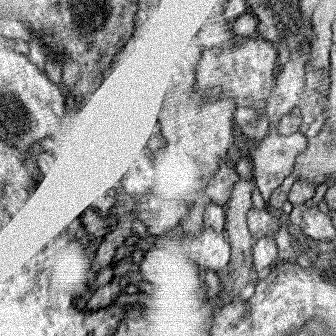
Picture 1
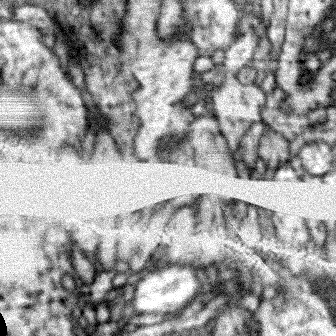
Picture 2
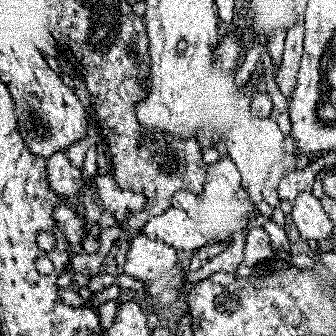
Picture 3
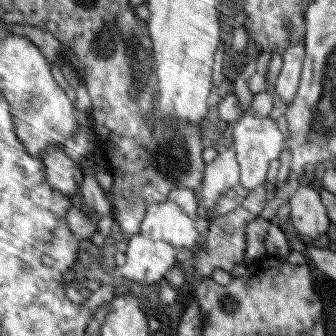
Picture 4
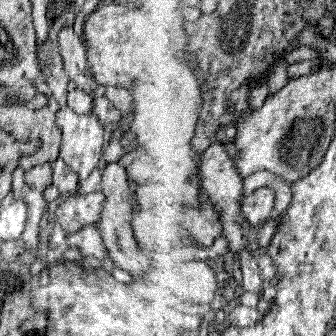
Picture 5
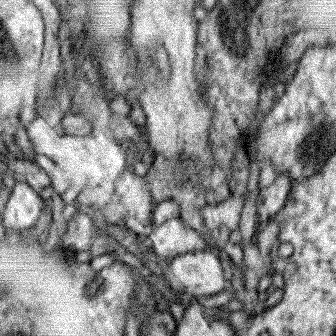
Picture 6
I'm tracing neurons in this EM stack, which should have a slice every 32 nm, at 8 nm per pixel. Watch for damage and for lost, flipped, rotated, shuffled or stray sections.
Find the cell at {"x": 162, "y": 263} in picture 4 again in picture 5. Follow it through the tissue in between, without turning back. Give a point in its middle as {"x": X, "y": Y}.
{"x": 196, "y": 284}

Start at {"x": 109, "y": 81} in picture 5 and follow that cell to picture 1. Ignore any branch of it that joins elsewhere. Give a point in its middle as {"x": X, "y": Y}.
{"x": 243, "y": 72}

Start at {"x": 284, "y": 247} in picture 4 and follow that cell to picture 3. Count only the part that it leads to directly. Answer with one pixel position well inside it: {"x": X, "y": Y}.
{"x": 278, "y": 235}

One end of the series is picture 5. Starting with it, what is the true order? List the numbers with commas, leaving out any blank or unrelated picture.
5, 1, 2, 6, 3, 4

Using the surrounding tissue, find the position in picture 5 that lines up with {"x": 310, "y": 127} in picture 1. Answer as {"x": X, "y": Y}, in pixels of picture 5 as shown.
{"x": 56, "y": 101}

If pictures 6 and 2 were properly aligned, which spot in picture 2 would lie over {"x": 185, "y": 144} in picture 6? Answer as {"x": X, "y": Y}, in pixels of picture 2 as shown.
{"x": 168, "y": 118}

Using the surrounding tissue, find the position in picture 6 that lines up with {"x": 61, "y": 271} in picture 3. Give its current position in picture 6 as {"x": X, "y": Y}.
{"x": 278, "y": 274}

